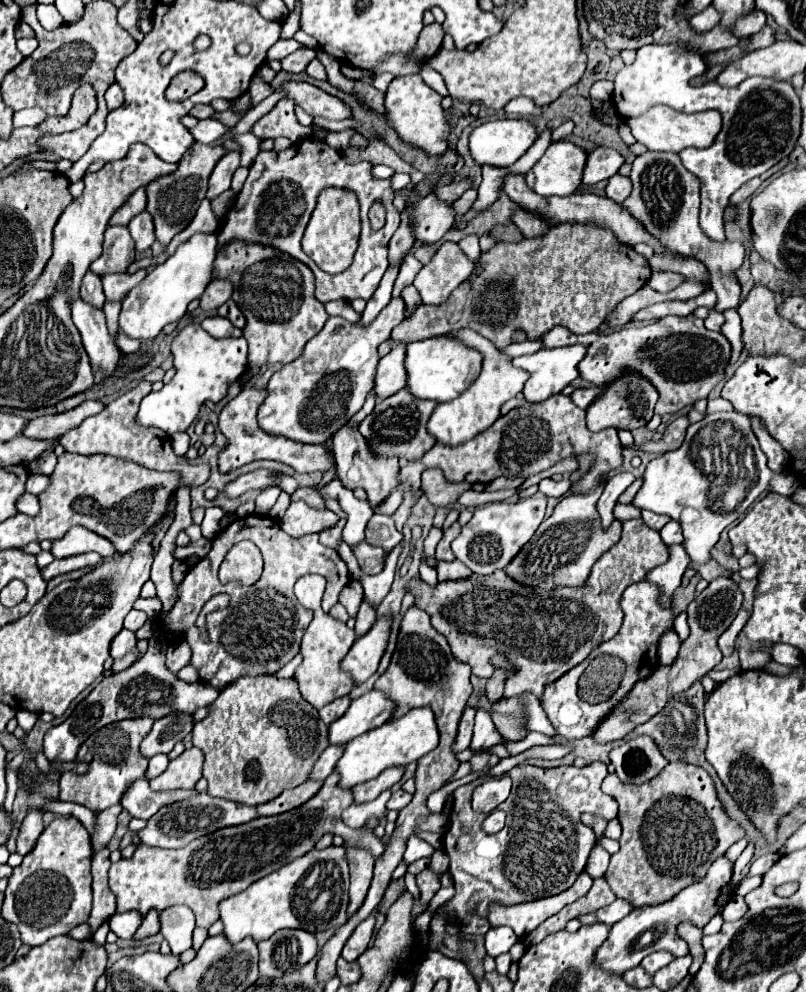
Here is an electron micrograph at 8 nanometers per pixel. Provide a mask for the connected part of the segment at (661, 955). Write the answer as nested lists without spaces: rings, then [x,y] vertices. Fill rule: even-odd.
[[[654,952],[642,960],[642,966],[648,974],[656,974],[660,968],[670,964],[672,960],[674,960],[674,956],[670,952]]]

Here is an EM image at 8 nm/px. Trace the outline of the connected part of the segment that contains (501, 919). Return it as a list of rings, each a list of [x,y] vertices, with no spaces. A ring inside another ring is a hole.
[[[582,872],[578,876],[578,880],[574,882],[574,886],[568,888],[566,892],[560,892],[560,894],[556,894],[552,898],[524,902],[524,904],[514,904],[514,906],[492,904],[492,908],[488,910],[486,918],[488,918],[492,928],[510,926],[518,938],[524,938],[532,930],[536,930],[538,924],[542,924],[550,916],[558,914],[564,906],[568,906],[574,900],[582,898],[584,894],[588,894],[590,886],[592,886],[592,878],[586,872]]]

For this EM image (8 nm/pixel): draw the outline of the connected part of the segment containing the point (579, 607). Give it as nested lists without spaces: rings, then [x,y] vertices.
[[[626,520],[622,522],[620,542],[604,552],[594,564],[586,586],[560,586],[544,592],[540,588],[522,586],[504,570],[496,570],[492,576],[474,574],[468,580],[440,582],[436,588],[414,578],[410,590],[416,596],[416,606],[422,608],[430,616],[432,626],[446,636],[456,660],[468,664],[474,676],[484,680],[492,676],[494,666],[490,664],[490,658],[498,652],[516,668],[516,674],[508,678],[504,692],[530,692],[540,700],[548,684],[586,660],[598,644],[618,634],[624,620],[620,608],[622,592],[630,584],[642,582],[652,568],[666,560],[668,550],[660,534],[642,520]]]

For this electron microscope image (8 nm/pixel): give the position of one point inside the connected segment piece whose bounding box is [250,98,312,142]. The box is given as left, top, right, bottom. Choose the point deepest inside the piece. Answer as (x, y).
(281, 121)

